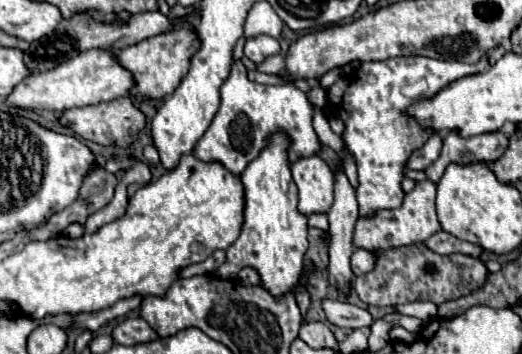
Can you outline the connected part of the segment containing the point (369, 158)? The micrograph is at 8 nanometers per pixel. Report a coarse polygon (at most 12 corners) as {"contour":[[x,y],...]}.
{"contour":[[424,56],[364,62],[328,88],[358,166],[360,218],[404,200],[422,128],[400,90],[432,98],[484,72]]}

